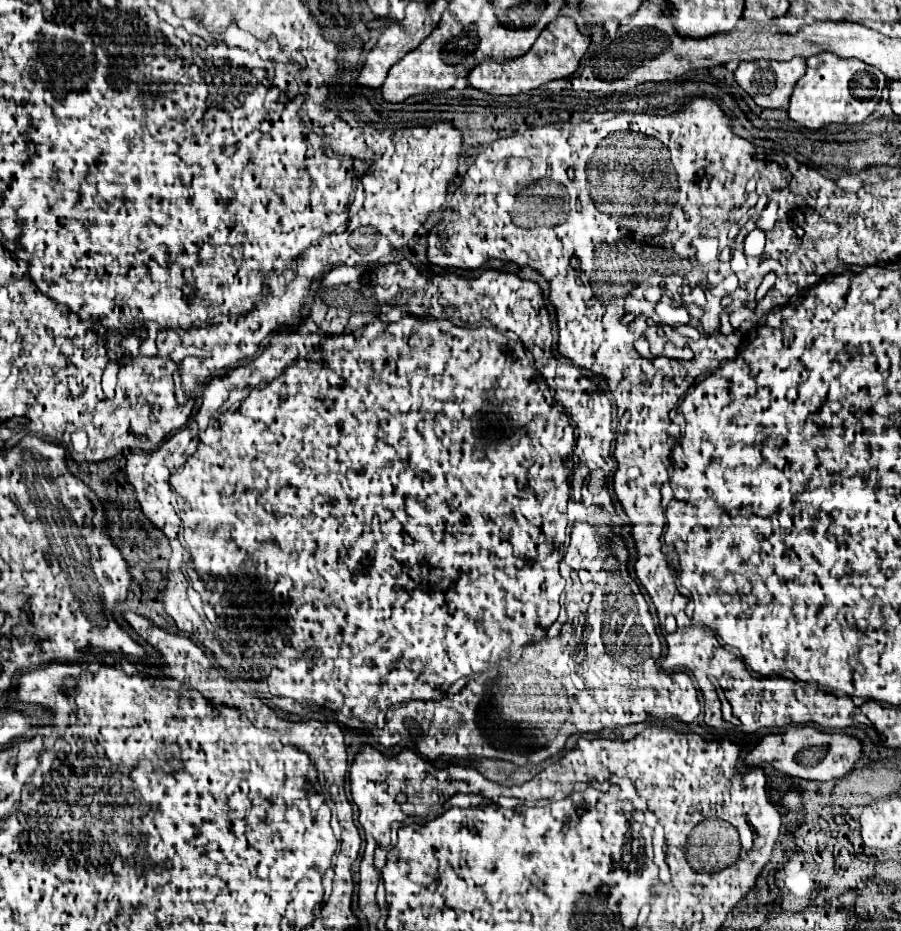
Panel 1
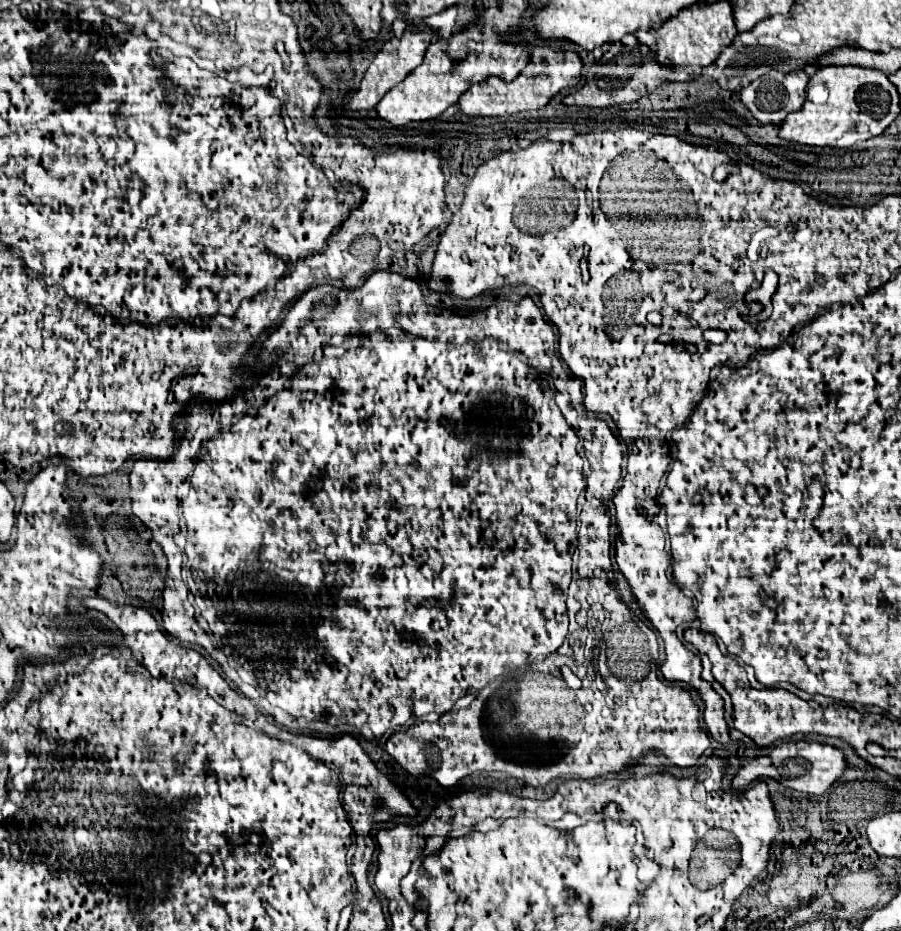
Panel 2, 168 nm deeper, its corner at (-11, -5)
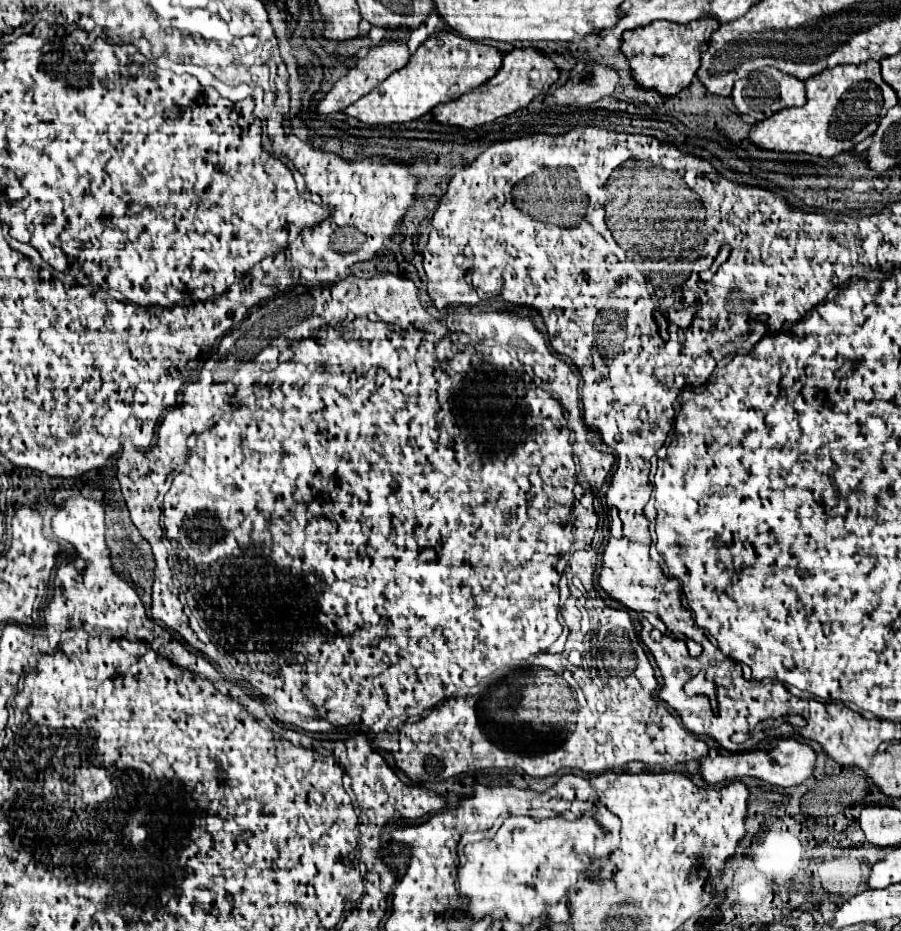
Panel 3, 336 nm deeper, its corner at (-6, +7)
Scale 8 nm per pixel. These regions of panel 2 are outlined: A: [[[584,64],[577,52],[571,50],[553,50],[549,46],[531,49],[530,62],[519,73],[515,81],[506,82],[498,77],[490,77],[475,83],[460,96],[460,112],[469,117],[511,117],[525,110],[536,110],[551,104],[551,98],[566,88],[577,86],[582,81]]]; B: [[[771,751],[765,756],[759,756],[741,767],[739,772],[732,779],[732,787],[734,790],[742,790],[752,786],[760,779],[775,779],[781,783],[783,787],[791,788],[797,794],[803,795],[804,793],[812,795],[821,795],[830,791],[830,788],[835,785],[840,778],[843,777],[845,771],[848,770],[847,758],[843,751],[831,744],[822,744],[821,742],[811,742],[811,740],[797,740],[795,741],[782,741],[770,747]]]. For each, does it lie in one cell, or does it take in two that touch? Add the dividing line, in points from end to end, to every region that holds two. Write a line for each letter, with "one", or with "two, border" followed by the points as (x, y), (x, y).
A: one
B: one

